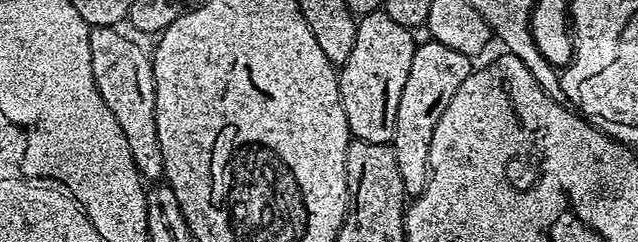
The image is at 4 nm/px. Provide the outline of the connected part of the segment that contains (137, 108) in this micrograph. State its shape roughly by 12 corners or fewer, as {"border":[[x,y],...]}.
{"border":[[92,27],[93,81],[140,176],[162,180],[146,51]]}

